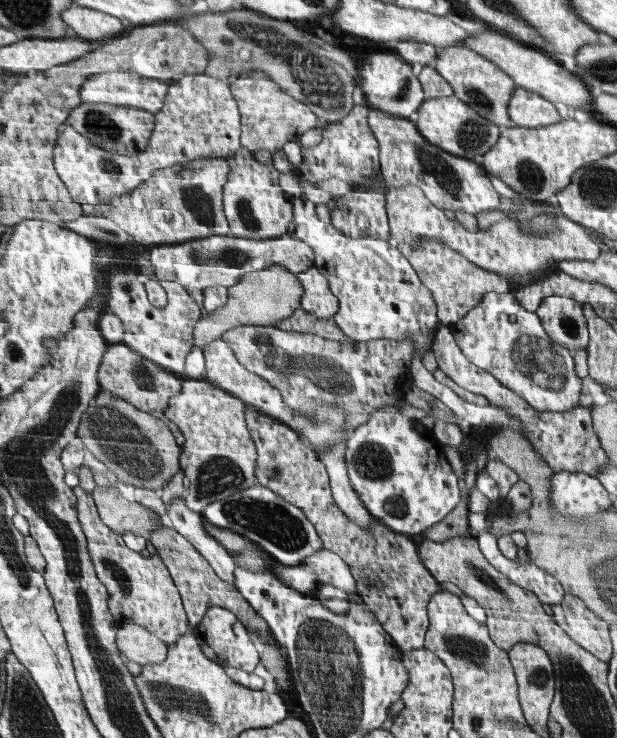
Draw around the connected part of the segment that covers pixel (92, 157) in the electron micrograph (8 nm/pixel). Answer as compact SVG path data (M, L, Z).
M203 74L187 75L181 80L169 84L169 90L163 110L156 114L155 128L145 151L131 156L115 155L107 149L94 145L86 136L69 126L59 135L59 144L55 146L55 166L63 182L70 189L71 196L79 204L93 204L96 201L121 197L133 192L150 179L154 172L167 167L175 167L182 163L190 163L197 159L228 159L242 147L242 117L239 114L237 100L231 94L226 80Z

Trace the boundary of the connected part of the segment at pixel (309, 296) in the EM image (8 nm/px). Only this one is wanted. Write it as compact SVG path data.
M315 266L297 275L304 289L302 310L321 319L334 319L339 313L339 297L330 290L330 281Z

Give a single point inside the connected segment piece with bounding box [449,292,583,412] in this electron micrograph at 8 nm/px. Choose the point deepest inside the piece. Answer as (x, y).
(500, 336)

